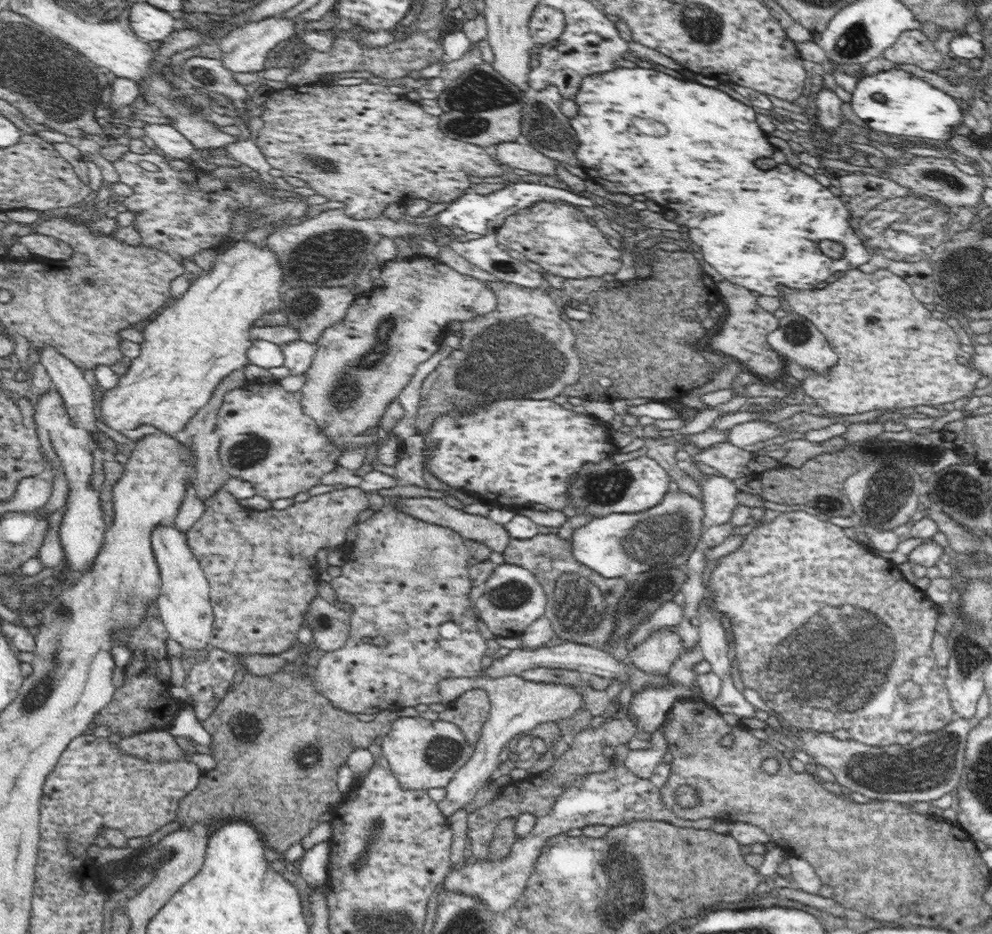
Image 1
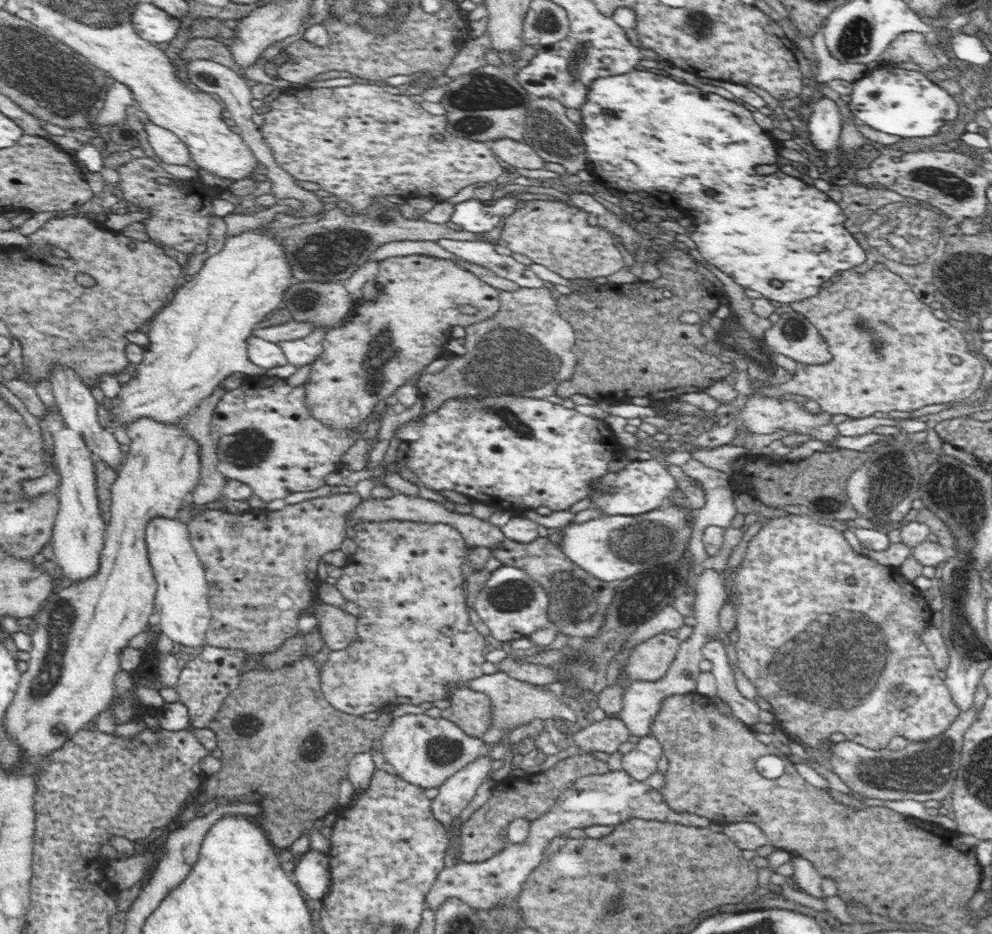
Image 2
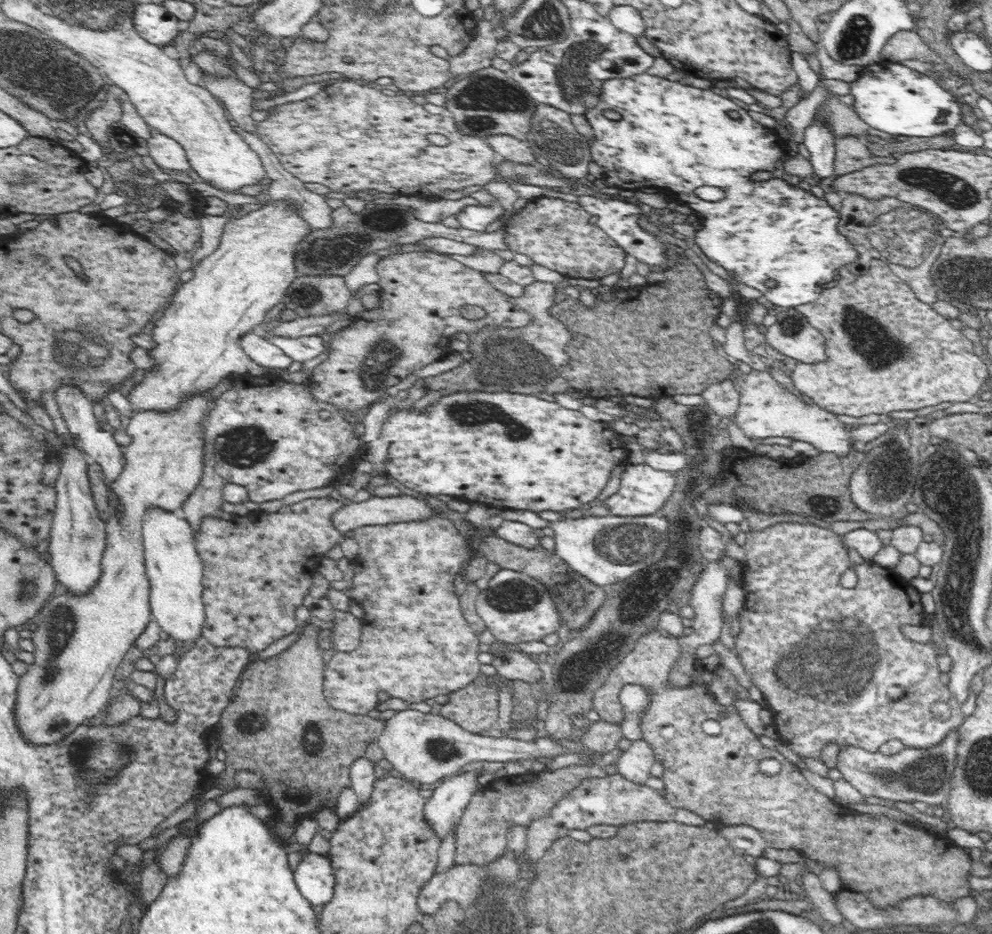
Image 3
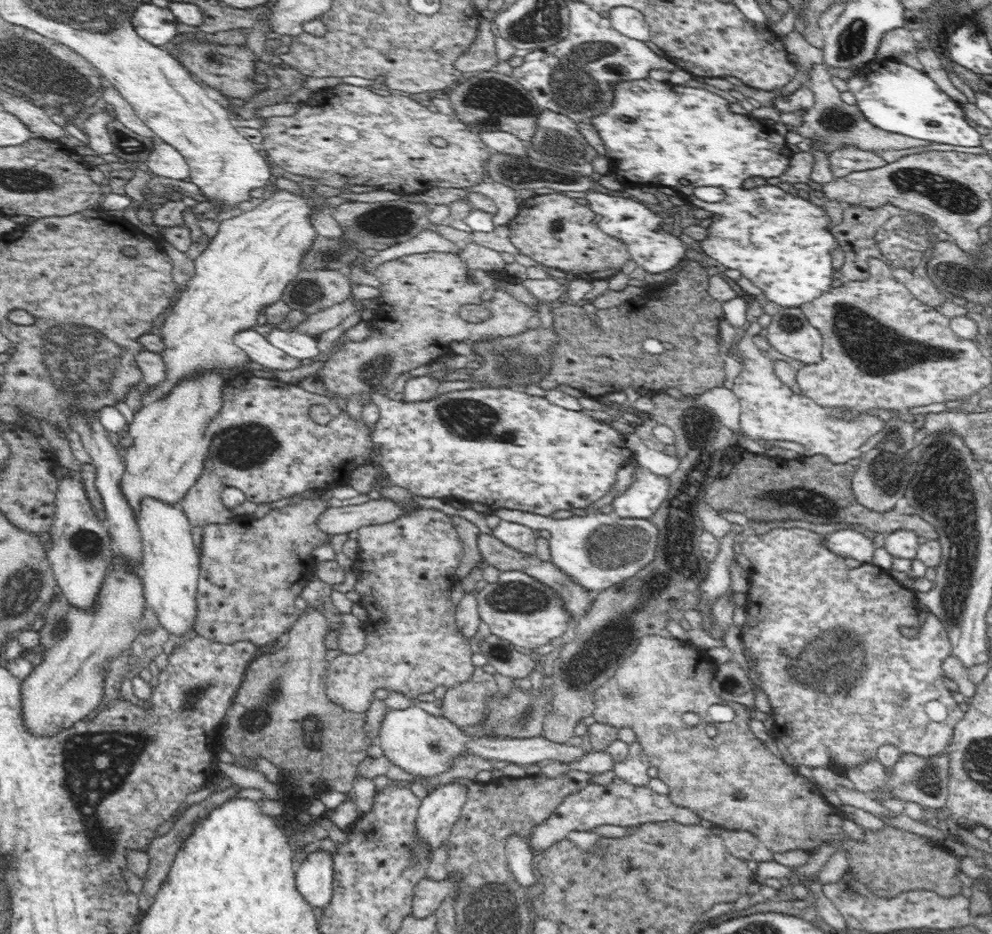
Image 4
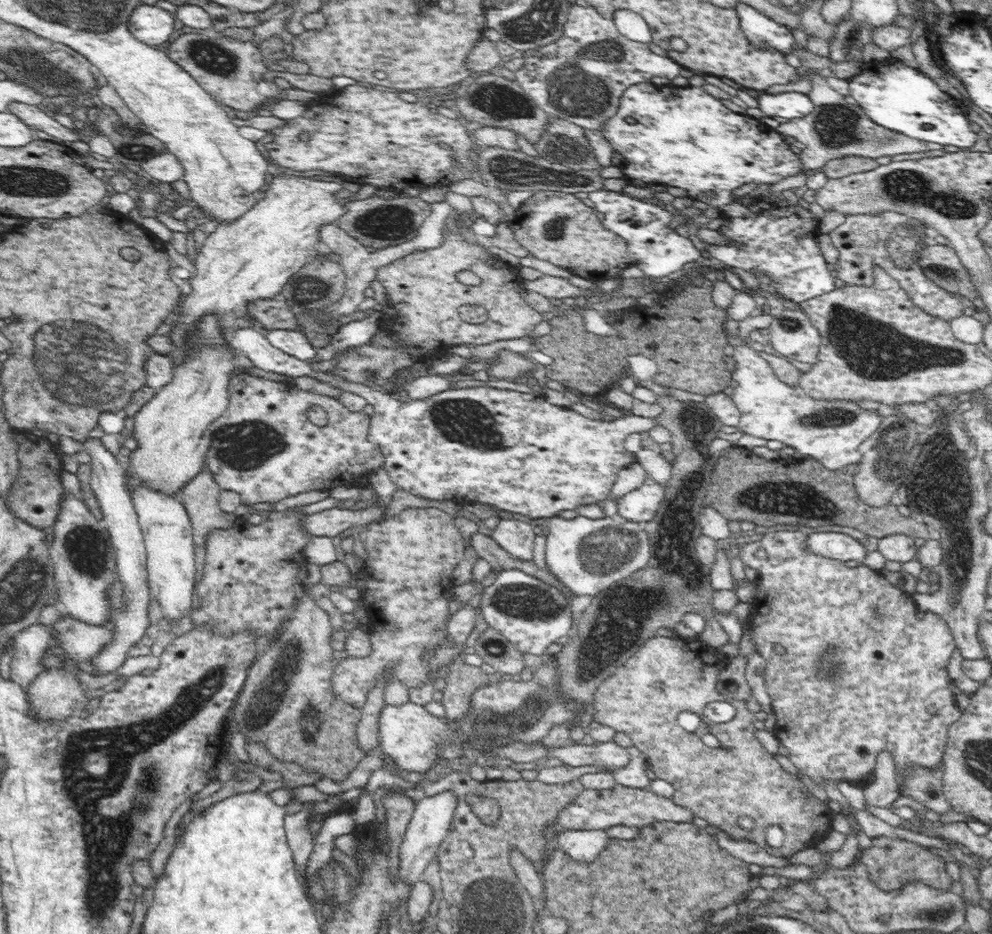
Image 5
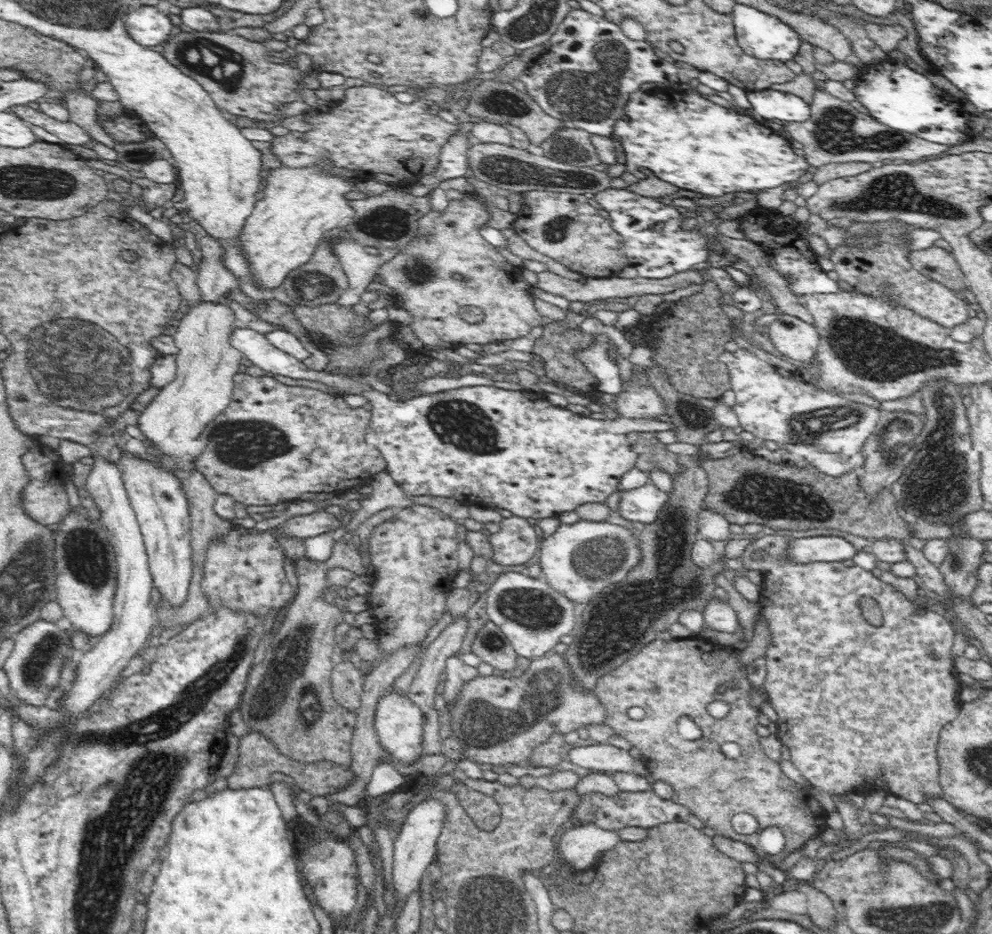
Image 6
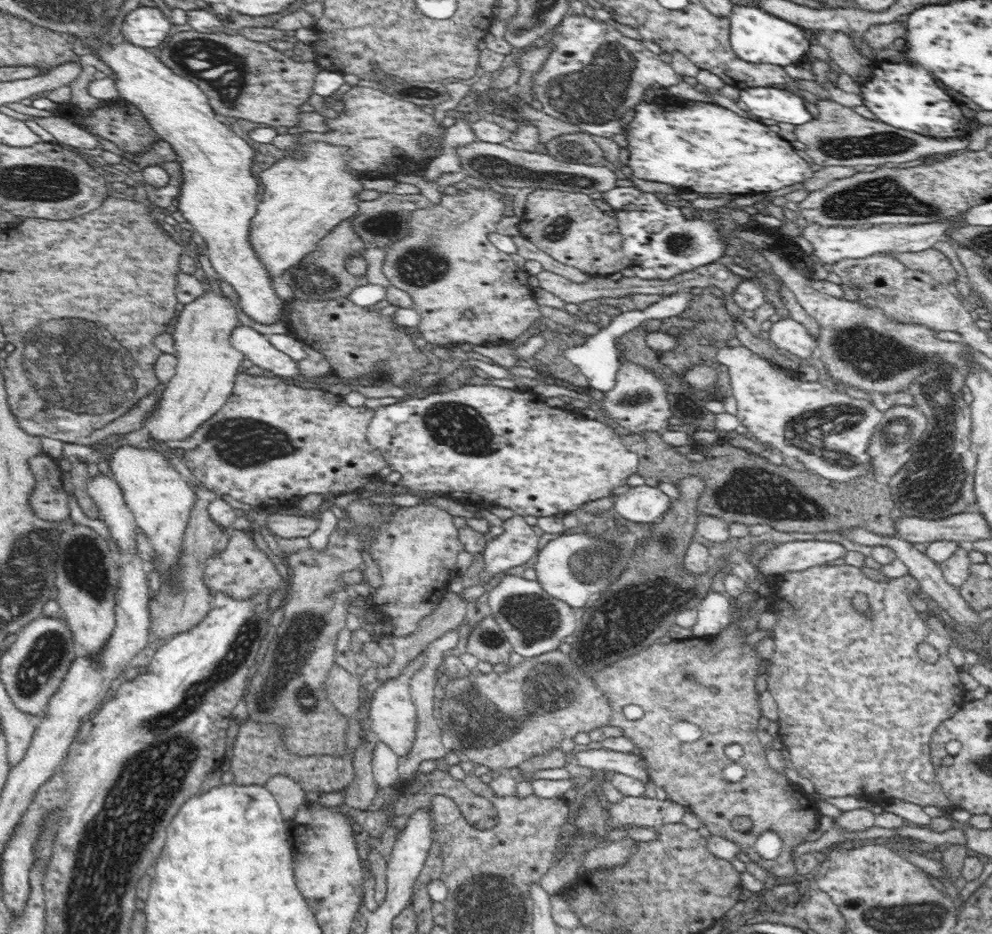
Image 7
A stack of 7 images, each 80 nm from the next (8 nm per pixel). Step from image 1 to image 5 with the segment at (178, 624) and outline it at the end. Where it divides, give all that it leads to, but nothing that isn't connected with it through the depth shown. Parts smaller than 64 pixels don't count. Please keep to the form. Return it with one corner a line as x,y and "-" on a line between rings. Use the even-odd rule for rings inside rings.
145,484
132,488
130,496
145,542
149,593
160,604
170,622
182,620
190,616
197,574
193,530
188,512
176,494
158,492
147,488

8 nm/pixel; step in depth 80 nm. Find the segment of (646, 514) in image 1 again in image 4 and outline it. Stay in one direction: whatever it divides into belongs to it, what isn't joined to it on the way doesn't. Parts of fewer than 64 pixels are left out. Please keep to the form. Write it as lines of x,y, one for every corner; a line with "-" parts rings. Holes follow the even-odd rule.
494,508
493,514
502,521
515,522
550,532
549,549
552,563
566,576
589,591
602,591
633,577
654,560
658,550
658,529
650,520
621,518
616,514
589,514
554,520
516,509

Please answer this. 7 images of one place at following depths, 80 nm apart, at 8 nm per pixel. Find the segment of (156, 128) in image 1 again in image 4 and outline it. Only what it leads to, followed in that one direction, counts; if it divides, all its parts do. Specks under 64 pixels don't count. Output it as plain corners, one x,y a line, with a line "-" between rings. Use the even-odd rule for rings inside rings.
154,137
153,144
154,148
145,161
146,168
151,174
176,178
176,180
184,180
190,176
186,159
176,148
156,137

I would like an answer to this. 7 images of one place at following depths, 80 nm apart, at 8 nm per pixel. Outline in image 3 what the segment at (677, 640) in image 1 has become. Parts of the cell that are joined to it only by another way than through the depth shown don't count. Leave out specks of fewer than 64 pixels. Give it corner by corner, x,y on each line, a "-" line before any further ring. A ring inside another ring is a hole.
656,630
642,634
633,648
630,649
630,652
623,656
623,659
607,676
606,685
598,687
592,694
593,708
598,712
598,715
600,715
600,721
620,725
622,720
624,720
624,708
621,706
619,699
619,692
622,690
622,687
629,684
638,684
650,691
651,704
647,707
647,710
641,717
641,728
643,733
642,740
653,747
656,762
660,762
664,766
664,774
662,774
661,779
664,781
665,785
661,795
667,802
669,802
674,808
685,808
686,810
691,810
703,819
718,824
719,826
741,824
750,825
762,833
763,838
767,841
768,848
776,846
778,850
786,851
789,851
790,848
792,848
794,851
802,852
802,855
805,858
810,858
823,863
825,868
835,868
836,872
838,872
838,876
840,877
841,888
844,890
852,890
854,892
862,893
862,896
866,896
866,898
870,901
870,904
872,904
874,908
878,908
878,910
892,910
892,907
896,905
896,903
900,903
903,899
907,899
915,895
931,895
932,897
936,897
937,899
940,899
940,901
944,901
950,905
954,904
958,899
965,899
969,896
970,890
972,890
968,882
972,858
964,851
963,848
954,845
947,837
947,834
944,834
946,836
940,836
940,834
932,833
929,829
920,828
913,824
900,823
900,821
888,818
882,814
873,816
854,812
848,809
848,807
834,803
828,796
820,793
805,780
797,766
790,763
784,755
778,752
777,749
766,748
766,746
763,746
759,742
757,736
754,735
750,728
748,728
748,726
746,726
742,721
740,713
736,711
734,704
724,706
716,701
713,695
708,691
708,686
705,682
703,682
703,680
701,680
701,674
706,671
705,668
701,666
701,659
696,660
696,674
694,674
694,678
692,678
692,682
690,682
688,686
682,686
682,688
672,688
669,686
667,682
669,681
670,669
674,666
674,663
680,654
680,646
677,640
677,637
663,636
-
710,719
717,721
721,725
721,732
718,736
708,736
708,734
705,734
702,730
702,724
706,720
-
768,757
780,760
780,763
783,765
782,773
778,776
775,775
774,777
768,777
764,775
764,773
760,773
759,762

